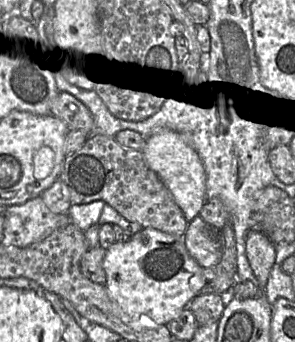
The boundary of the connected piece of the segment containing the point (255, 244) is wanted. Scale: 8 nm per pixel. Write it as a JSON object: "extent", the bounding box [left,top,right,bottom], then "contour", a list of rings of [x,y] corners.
{"extent":[245,229,275,287],"contour":[[[258,229],[250,230],[245,241],[248,262],[259,284],[265,287],[275,262],[274,243]]]}

